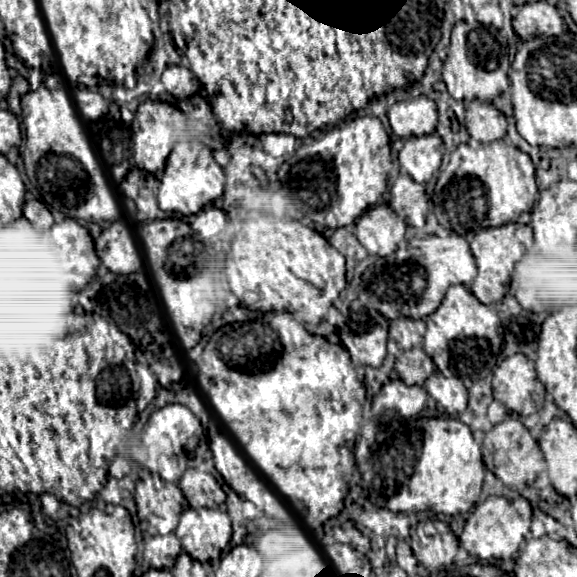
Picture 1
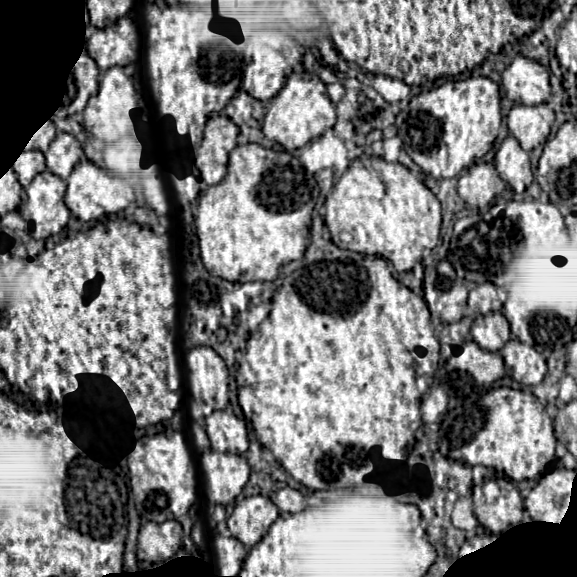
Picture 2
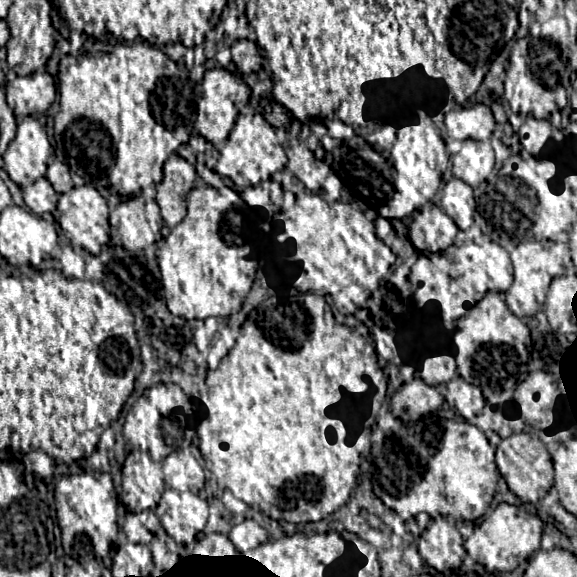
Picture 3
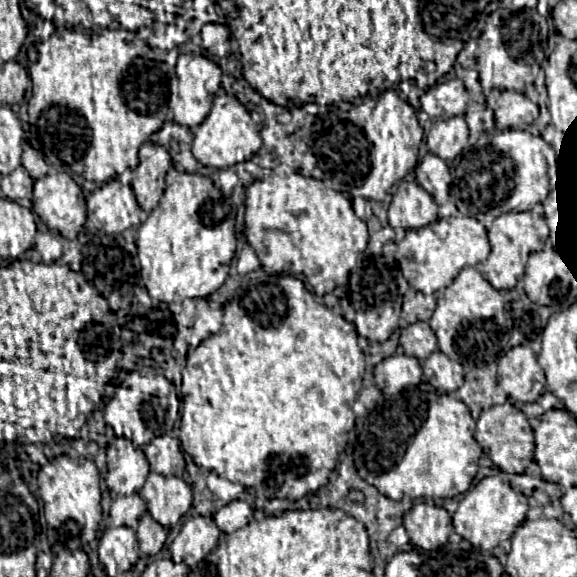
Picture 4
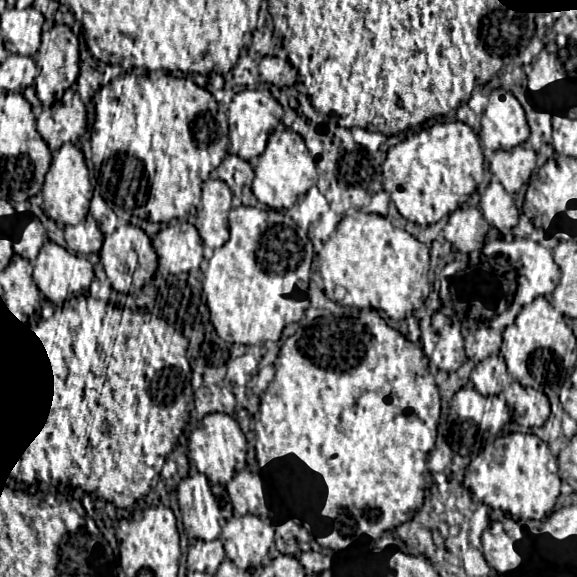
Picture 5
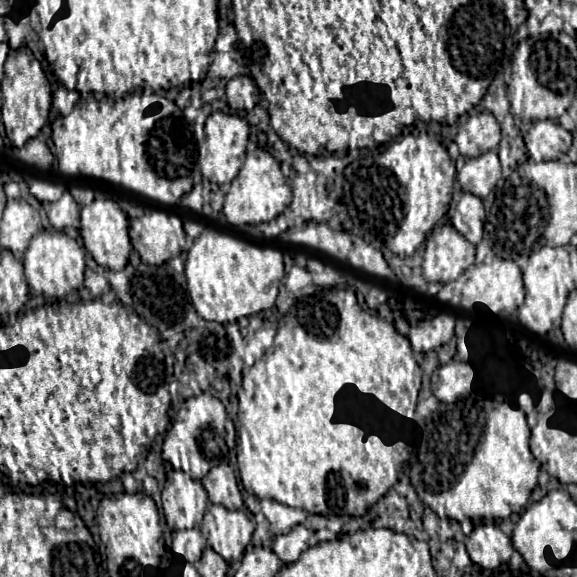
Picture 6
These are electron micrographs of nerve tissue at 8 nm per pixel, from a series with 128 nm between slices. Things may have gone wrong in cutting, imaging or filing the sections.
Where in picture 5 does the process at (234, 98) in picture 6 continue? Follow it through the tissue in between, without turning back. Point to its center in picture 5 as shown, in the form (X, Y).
(272, 70)

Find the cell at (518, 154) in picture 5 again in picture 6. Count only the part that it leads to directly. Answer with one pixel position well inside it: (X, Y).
(480, 176)

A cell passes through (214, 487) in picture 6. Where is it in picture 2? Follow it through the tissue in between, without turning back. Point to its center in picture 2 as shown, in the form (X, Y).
(227, 434)

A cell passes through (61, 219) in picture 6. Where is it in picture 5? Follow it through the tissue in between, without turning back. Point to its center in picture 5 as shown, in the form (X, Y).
(85, 238)

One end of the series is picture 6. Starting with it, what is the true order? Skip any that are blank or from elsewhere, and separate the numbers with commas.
6, 4, 3, 1, 2, 5

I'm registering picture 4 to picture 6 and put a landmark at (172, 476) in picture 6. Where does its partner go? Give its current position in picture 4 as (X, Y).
(114, 446)

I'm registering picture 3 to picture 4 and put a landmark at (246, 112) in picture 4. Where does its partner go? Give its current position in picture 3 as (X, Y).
(273, 134)

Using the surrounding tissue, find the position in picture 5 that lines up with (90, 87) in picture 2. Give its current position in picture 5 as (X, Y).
(45, 173)

